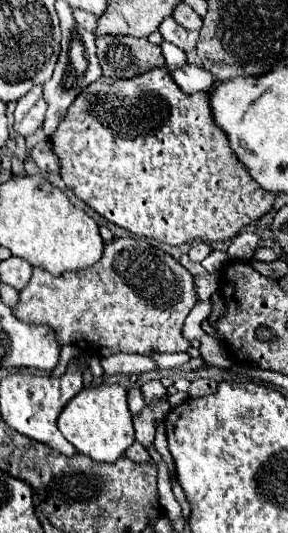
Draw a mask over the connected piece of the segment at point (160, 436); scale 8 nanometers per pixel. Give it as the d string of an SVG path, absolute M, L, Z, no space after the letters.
M155 421L154 425L156 428L156 433L154 437L154 447L161 454L163 460L166 462L170 477L172 477L172 472L174 470L174 463L172 456L168 450L164 422Z

